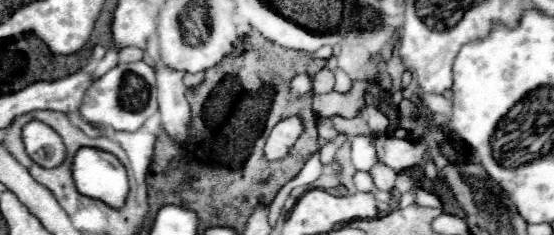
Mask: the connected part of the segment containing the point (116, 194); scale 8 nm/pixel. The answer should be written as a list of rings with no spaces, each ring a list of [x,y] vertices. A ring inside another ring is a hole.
[[[81,147],[73,157],[71,173],[79,193],[111,207],[121,207],[125,203],[129,181],[125,167],[113,153],[95,147]]]

